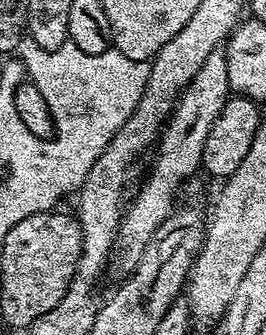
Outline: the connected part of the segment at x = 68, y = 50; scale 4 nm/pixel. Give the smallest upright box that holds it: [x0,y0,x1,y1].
[18,35,151,168]

